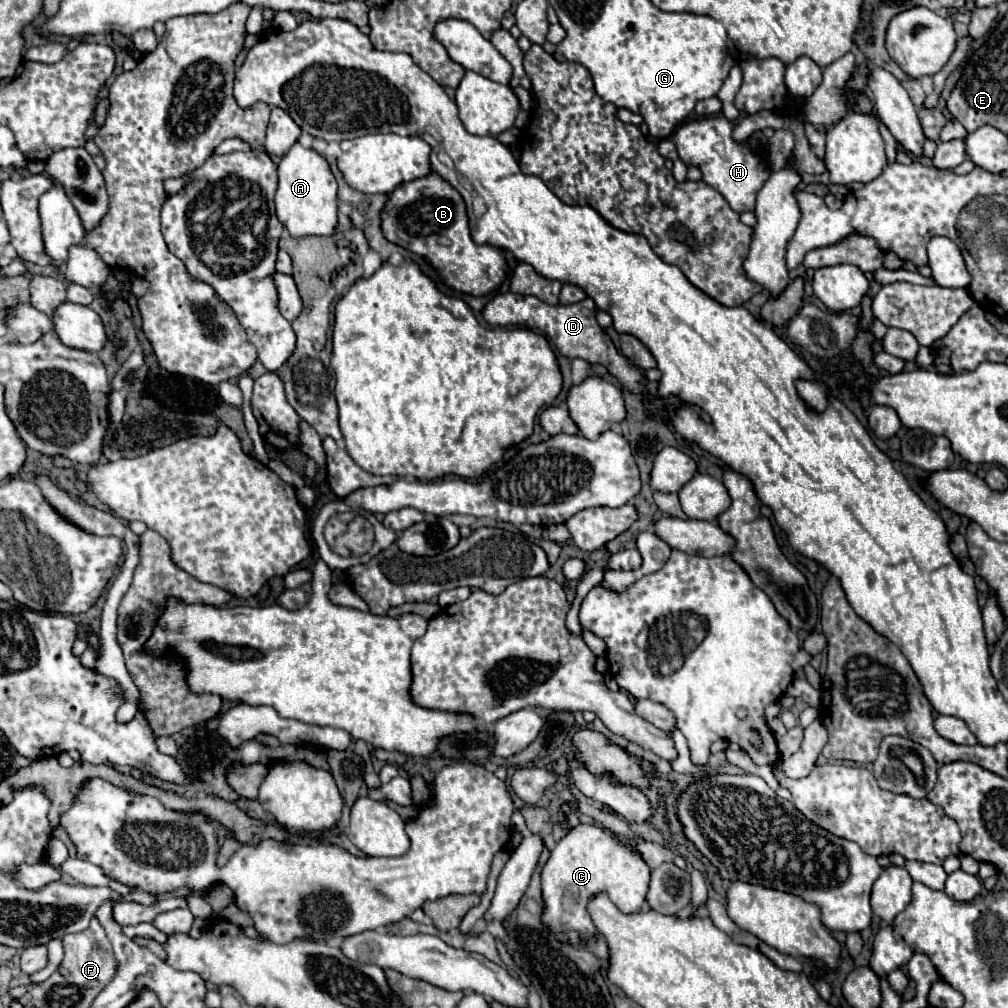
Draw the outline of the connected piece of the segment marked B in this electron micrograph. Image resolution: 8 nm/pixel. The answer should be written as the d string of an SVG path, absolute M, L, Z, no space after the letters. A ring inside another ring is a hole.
M435 173L395 187L381 211L381 229L387 241L421 255L449 289L481 297L495 291L505 279L505 253L493 245L473 243L463 197Z

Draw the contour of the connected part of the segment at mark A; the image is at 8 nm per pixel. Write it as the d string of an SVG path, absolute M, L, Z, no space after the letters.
M299 143L291 147L291 151L281 159L277 167L279 187L275 195L277 217L281 225L289 231L291 237L305 235L331 235L337 227L337 181L329 171L329 165L323 155L313 149L305 149Z

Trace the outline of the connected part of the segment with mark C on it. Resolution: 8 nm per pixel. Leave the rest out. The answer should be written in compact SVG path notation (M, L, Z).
M579 823L571 827L561 841L557 841L541 871L545 899L543 923L549 927L551 935L563 941L581 943L581 935L597 935L585 909L587 901L595 893L605 891L623 913L639 911L647 895L649 871L649 865L635 847L607 835L595 823Z

